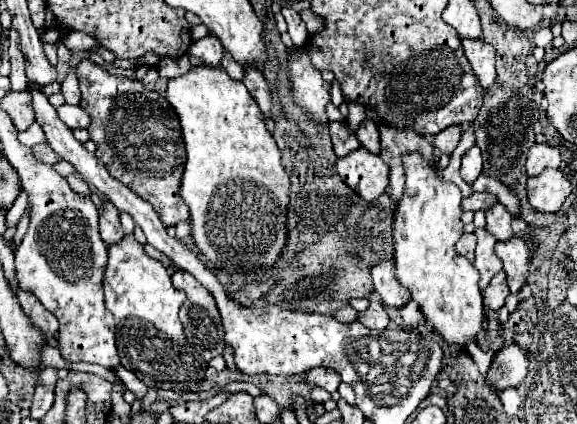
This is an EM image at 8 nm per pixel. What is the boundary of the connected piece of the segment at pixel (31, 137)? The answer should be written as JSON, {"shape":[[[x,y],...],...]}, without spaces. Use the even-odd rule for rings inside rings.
{"shape":[[[33,122],[27,130],[23,130],[23,132],[19,134],[19,142],[25,144],[25,146],[35,146],[35,144],[39,144],[39,142],[45,142],[45,134],[43,134],[41,126],[39,126],[37,122]]]}

